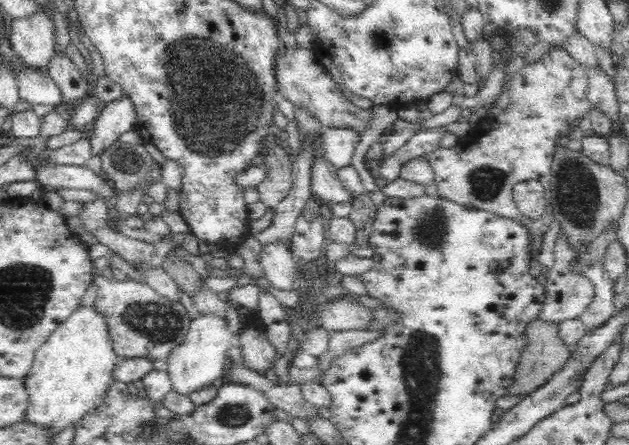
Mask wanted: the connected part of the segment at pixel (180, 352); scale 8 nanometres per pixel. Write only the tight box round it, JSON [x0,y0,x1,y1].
[167,309,235,395]

